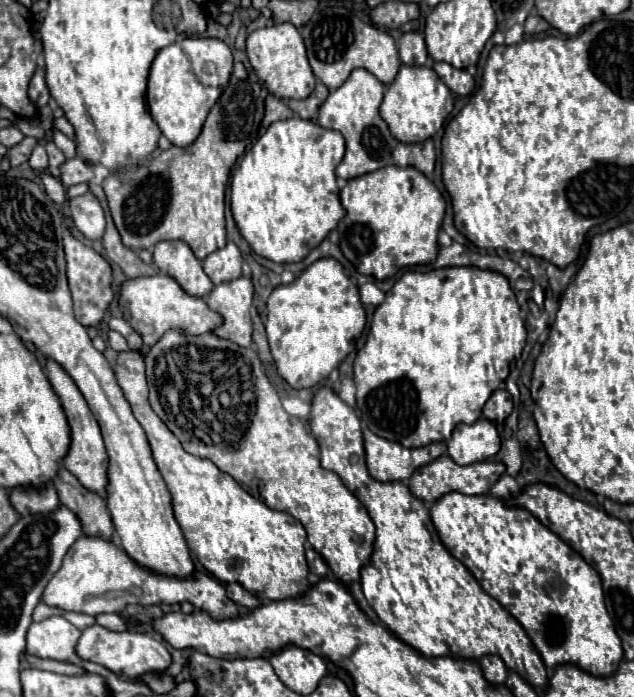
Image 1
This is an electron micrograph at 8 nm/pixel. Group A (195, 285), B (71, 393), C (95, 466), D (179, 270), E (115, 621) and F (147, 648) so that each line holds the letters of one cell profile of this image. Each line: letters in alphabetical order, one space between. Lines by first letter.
A D
B C
E
F

